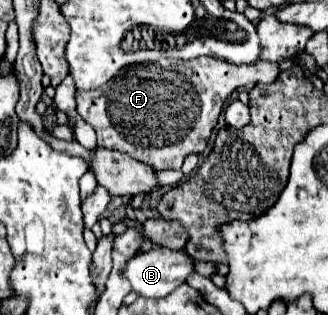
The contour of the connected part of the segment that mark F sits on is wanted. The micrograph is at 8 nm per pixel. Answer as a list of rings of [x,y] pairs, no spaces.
[[[209,57],[137,63],[123,67],[111,79],[111,85],[77,91],[77,113],[95,129],[99,147],[127,153],[151,163],[157,171],[181,169],[187,155],[205,151],[219,113],[235,89],[249,83],[273,83],[277,75],[279,67],[269,61],[261,61],[255,67],[233,67]]]

